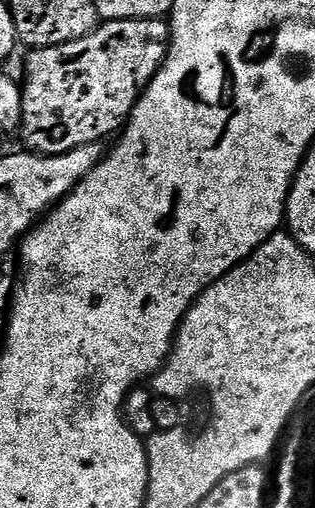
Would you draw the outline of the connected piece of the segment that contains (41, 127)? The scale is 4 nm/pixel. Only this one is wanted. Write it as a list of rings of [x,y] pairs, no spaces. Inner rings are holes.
[[[164,18],[111,19],[87,37],[30,50],[21,87],[19,138],[30,152],[62,155],[88,143],[101,143],[108,135],[116,136],[167,52],[169,24]]]

